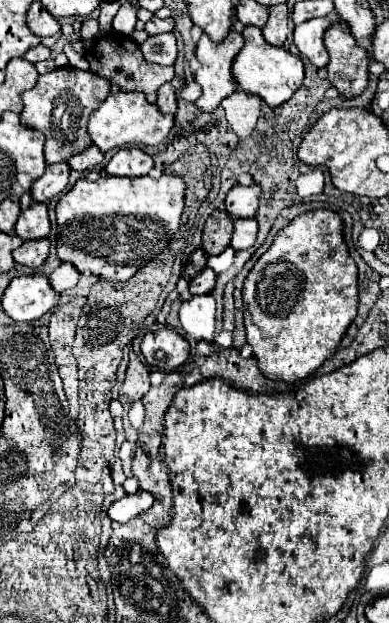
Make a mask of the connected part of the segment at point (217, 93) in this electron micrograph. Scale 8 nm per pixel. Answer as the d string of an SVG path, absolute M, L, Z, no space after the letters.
M230 31L222 43L212 43L206 35L196 45L196 59L200 69L194 75L194 81L202 87L202 95L196 101L196 107L204 113L216 111L216 107L232 95L238 85L232 79L232 61L240 53L244 41L242 35Z

